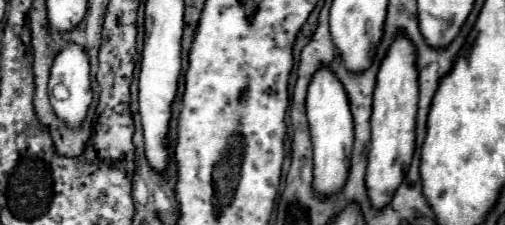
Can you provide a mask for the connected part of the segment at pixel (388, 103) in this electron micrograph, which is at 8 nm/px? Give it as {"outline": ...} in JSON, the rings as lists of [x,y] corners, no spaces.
{"outline":[[[398,35],[378,71],[372,111],[372,141],[366,169],[366,193],[374,209],[384,209],[384,205],[392,201],[394,191],[400,187],[400,181],[404,181],[404,175],[412,161],[418,109],[418,73],[414,67],[414,59],[414,45],[404,35]]]}

